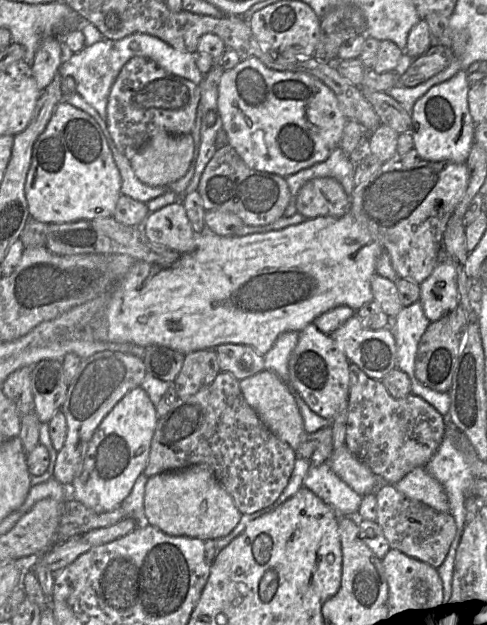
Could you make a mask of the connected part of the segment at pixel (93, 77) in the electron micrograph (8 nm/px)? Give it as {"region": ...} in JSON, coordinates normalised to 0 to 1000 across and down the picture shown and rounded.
{"region":[[[273,53],[269,56],[263,56],[251,62],[244,64],[230,64],[230,62],[222,62],[222,61],[214,61],[207,66],[201,66],[197,69],[193,69],[191,72],[185,74],[175,74],[168,80],[154,83],[154,85],[146,85],[138,90],[133,90],[133,74],[131,74],[131,98],[127,99],[121,114],[127,120],[127,123],[136,123],[136,122],[146,122],[152,128],[154,128],[154,134],[156,134],[156,147],[181,165],[185,166],[191,173],[195,173],[201,181],[205,182],[205,186],[209,187],[211,192],[220,192],[220,166],[222,166],[222,155],[224,155],[224,149],[226,149],[226,142],[230,139],[230,136],[234,134],[238,125],[242,123],[251,107],[273,91],[281,91],[281,90],[290,90],[290,91],[298,91],[304,93],[308,96],[314,96],[316,99],[320,99],[329,107],[333,107],[335,110],[339,110],[345,115],[351,115],[363,122],[370,123],[378,123],[390,130],[394,130],[396,133],[400,133],[402,136],[409,136],[409,133],[417,128],[419,125],[419,118],[413,117],[413,114],[409,112],[409,109],[402,104],[402,86],[398,85],[386,85],[386,83],[372,83],[359,77],[355,77],[353,74],[349,74],[347,70],[343,70],[341,67],[337,67],[335,64],[312,58],[308,54],[298,54],[298,53]]]}

